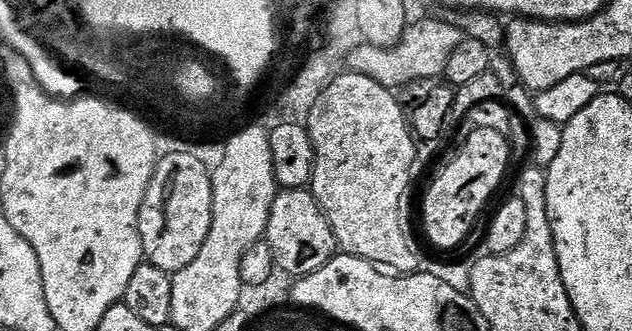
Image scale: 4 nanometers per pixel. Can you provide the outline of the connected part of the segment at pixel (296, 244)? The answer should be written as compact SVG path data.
M310 188L284 189L276 192L275 202L269 215L265 243L271 249L275 268L281 274L288 273L291 279L298 279L325 267L323 261L323 224L325 215L311 194Z

